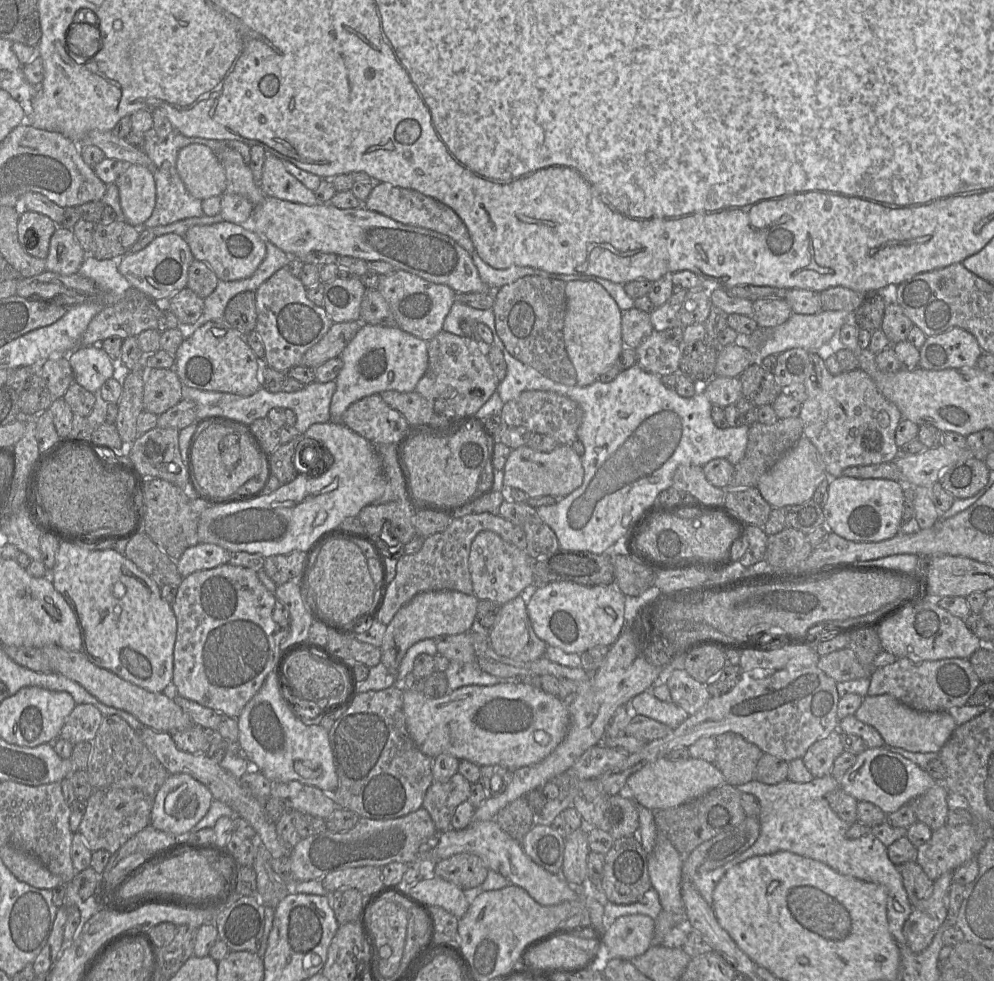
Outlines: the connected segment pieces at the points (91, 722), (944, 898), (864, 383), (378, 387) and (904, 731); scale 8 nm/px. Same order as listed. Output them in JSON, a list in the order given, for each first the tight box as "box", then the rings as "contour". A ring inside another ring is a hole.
[{"box":[58,704,102,745],"contour":[[[77,704],[67,717],[58,737],[71,742],[73,745],[92,741],[102,719],[102,713],[94,705]]]},{"box":[903,872,953,953],"contour":[[[946,872],[934,882],[930,896],[913,909],[903,926],[908,947],[920,953],[931,943],[948,914],[948,890],[953,883],[953,872]]]},{"box":[799,353,904,478],"contour":[[[809,353],[807,376],[803,381],[807,398],[802,403],[799,418],[803,424],[803,436],[817,448],[830,478],[842,476],[846,468],[893,462],[900,455],[895,442],[896,429],[904,419],[898,408],[887,400],[875,382],[861,369],[832,375],[818,353]]]},{"box":[330,324,428,421],"contour":[[[363,324],[341,353],[343,366],[335,382],[336,390],[330,403],[331,421],[340,421],[342,414],[354,402],[382,391],[412,392],[428,367],[428,341],[403,331],[398,326],[385,327]]]},{"box":[854,695,957,753],"contour":[[[890,695],[864,697],[854,717],[875,728],[886,744],[915,753],[939,753],[957,727],[946,711],[919,712]]]}]

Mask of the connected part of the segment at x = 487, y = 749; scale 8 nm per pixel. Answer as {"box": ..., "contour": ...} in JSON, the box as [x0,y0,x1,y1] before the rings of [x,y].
{"box":[403,682,570,771],"contour":[[[500,682],[492,686],[462,686],[440,698],[404,690],[403,710],[408,733],[419,750],[434,758],[449,754],[477,765],[500,765],[515,771],[544,760],[563,741],[570,724],[568,706],[562,699],[521,682]]]}

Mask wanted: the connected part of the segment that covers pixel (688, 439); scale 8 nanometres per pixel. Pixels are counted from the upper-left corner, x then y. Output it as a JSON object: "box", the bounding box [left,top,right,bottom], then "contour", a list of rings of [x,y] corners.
{"box":[442,300,750,554],"contour":[[[455,300],[444,320],[442,330],[463,336],[462,322],[483,323],[491,329],[493,334],[492,345],[502,351],[507,364],[506,376],[496,390],[504,403],[528,390],[553,391],[576,401],[583,410],[582,421],[577,430],[577,439],[581,441],[585,448],[585,452],[581,456],[584,470],[583,482],[580,487],[558,499],[555,504],[536,508],[541,519],[556,534],[560,549],[603,554],[621,537],[631,533],[632,529],[660,504],[656,503],[658,495],[663,490],[672,487],[674,472],[680,465],[703,467],[717,458],[724,458],[731,464],[736,465],[745,455],[750,426],[718,428],[711,417],[713,404],[706,397],[701,386],[693,397],[681,397],[675,389],[666,388],[662,384],[660,376],[644,371],[637,363],[619,372],[608,383],[596,380],[584,387],[560,384],[514,358],[506,350],[502,340],[497,335],[495,315],[492,308],[481,310]]]}

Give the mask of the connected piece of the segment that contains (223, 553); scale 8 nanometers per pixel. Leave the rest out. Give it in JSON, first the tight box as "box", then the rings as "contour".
{"box":[177,543,231,578],"contour":[[[202,543],[187,548],[177,560],[177,568],[183,578],[200,571],[229,563],[231,553],[215,544]]]}

